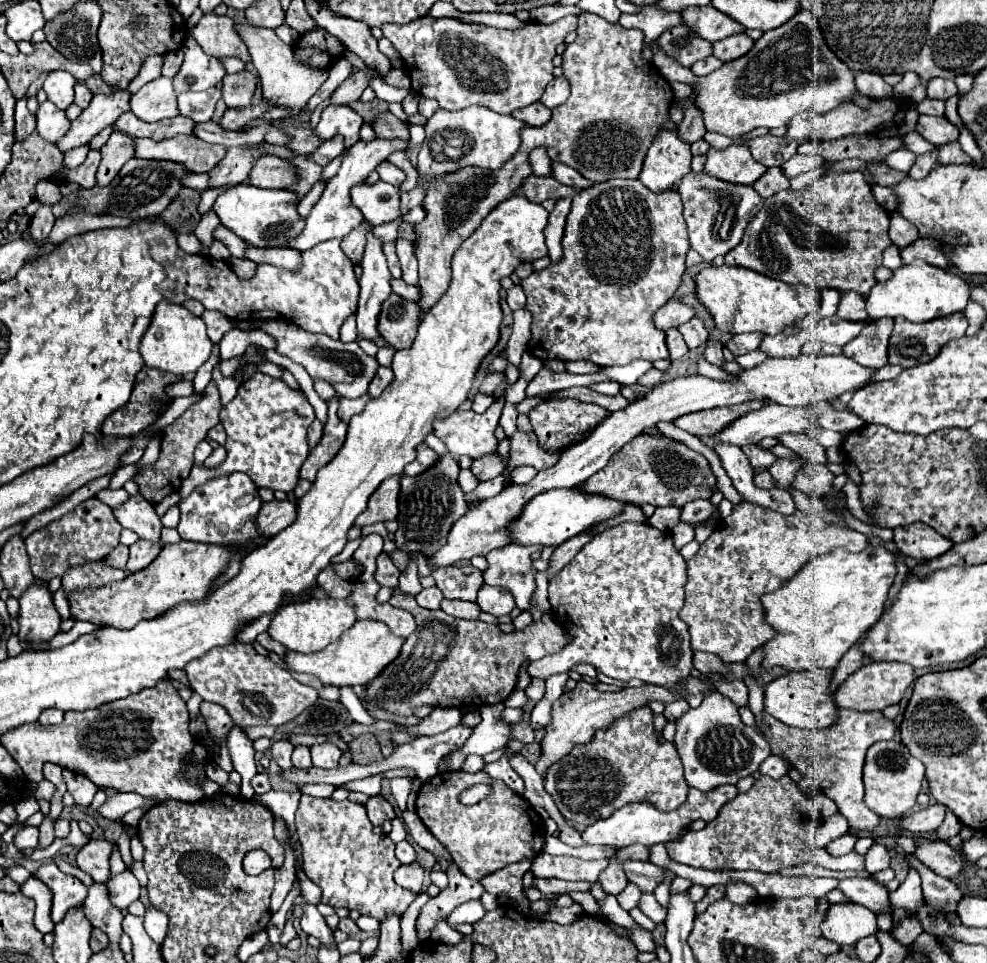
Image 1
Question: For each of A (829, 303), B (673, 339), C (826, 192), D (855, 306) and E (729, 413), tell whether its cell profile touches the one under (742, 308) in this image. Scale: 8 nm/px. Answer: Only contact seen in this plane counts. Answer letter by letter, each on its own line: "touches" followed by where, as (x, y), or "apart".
A: touches (819, 303)
B: apart
C: touches (771, 277)
D: apart
E: apart

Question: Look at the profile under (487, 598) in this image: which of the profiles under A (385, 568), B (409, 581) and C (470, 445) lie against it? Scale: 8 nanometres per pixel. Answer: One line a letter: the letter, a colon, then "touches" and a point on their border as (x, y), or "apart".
A: apart
B: apart
C: apart

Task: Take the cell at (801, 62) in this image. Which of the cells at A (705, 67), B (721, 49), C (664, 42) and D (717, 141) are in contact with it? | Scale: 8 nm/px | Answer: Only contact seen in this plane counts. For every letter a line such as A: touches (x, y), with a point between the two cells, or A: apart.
A: touches (706, 74)
B: touches (741, 55)
C: touches (670, 57)
D: touches (720, 133)

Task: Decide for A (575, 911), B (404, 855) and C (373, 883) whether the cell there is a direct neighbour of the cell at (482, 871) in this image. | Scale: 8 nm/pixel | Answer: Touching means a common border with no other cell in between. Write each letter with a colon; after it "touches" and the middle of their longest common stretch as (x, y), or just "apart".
A: apart
B: apart
C: apart

